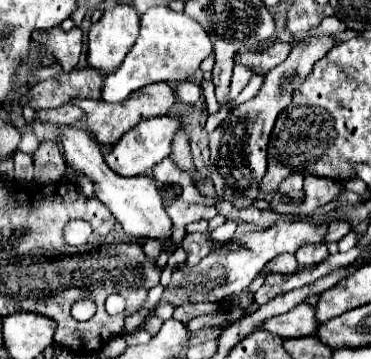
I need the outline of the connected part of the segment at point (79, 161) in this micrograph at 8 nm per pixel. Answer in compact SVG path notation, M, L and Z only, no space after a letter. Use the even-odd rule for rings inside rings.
M62 125L58 129L58 141L62 145L64 151L64 159L68 163L70 169L76 169L78 173L84 173L92 179L94 183L94 195L110 209L110 213L116 217L116 221L120 223L124 235L130 241L136 243L144 243L146 239L156 239L160 241L162 249L172 255L174 247L172 247L172 219L168 217L164 205L162 205L162 197L160 197L160 189L156 185L156 181L148 175L136 175L136 177L120 177L118 173L112 173L112 169L106 165L100 145L94 141L92 133L80 127L70 127L70 125Z

